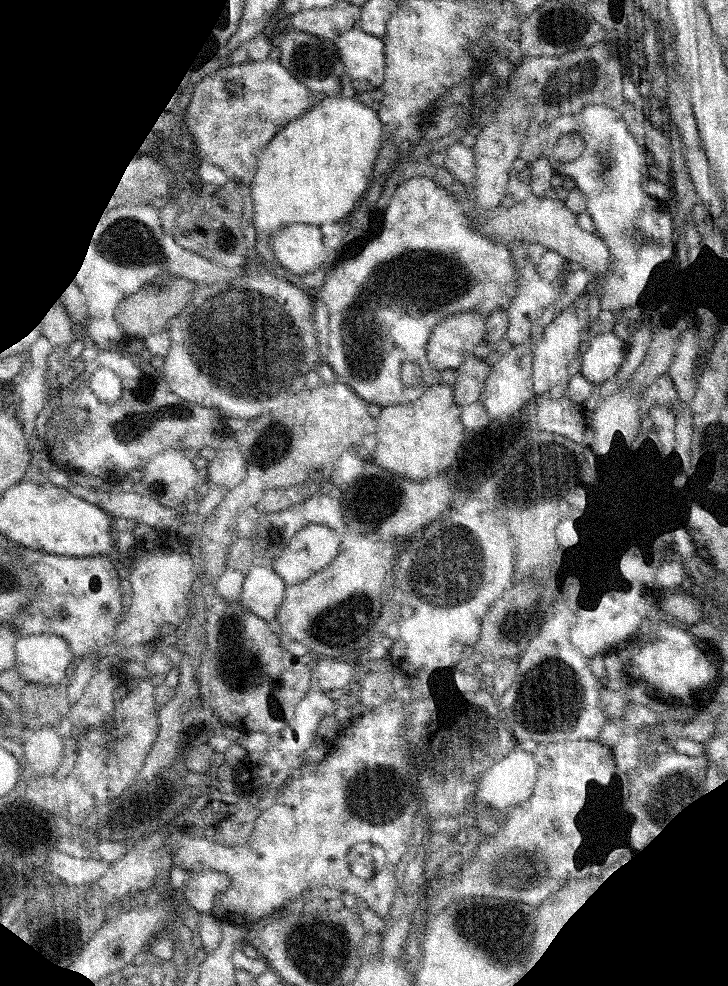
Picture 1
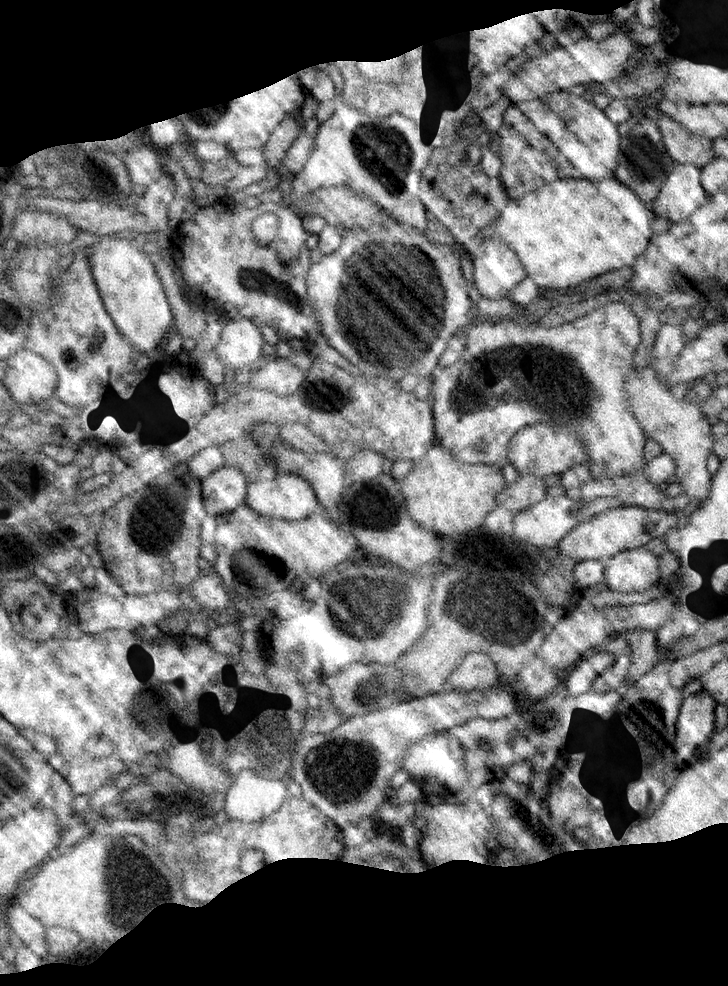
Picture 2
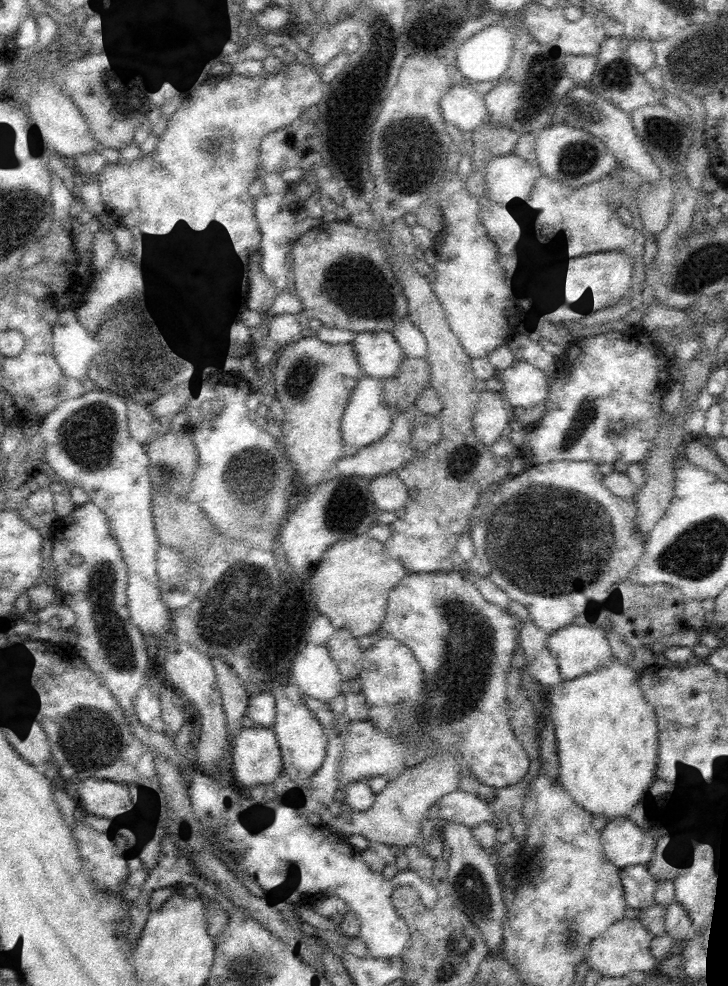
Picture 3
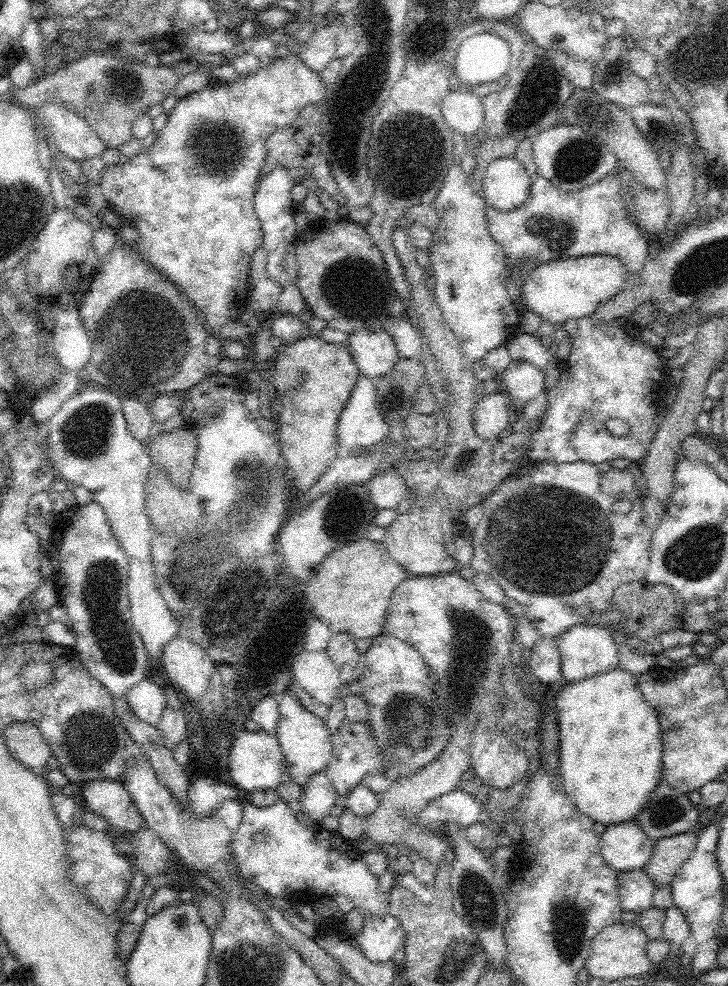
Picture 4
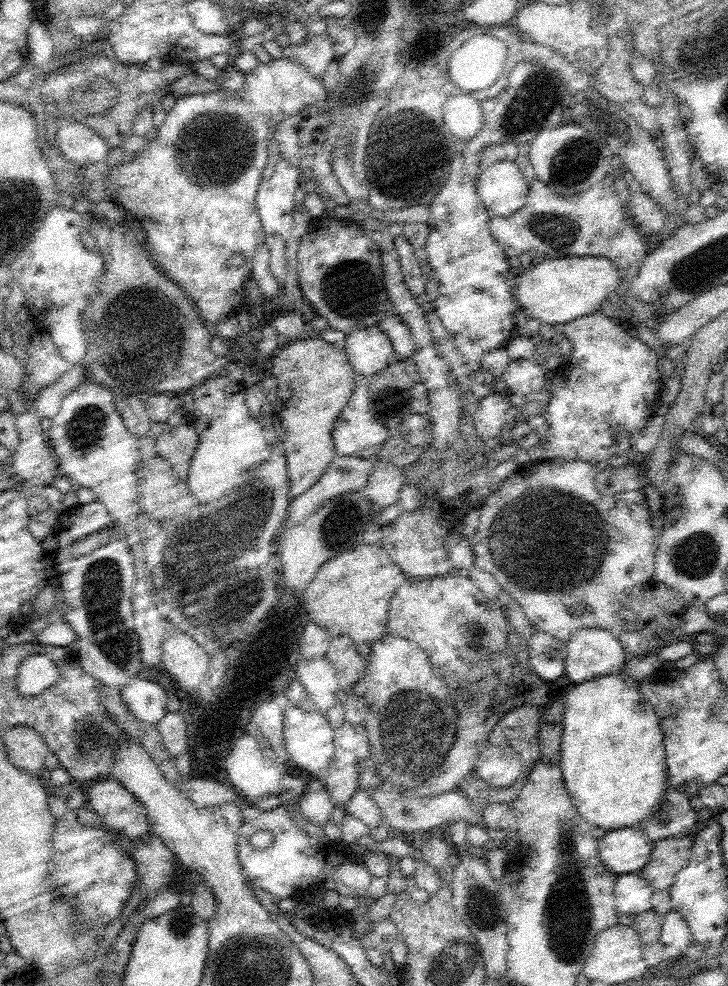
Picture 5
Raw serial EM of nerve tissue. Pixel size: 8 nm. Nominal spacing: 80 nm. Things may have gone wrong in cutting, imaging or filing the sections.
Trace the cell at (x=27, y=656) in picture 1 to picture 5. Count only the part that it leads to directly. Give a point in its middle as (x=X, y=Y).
(x=503, y=190)

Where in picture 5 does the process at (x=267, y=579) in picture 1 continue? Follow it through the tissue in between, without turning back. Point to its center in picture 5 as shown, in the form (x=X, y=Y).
(x=368, y=350)

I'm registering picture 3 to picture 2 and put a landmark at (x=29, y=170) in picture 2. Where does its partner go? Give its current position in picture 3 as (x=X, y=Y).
(x=722, y=196)

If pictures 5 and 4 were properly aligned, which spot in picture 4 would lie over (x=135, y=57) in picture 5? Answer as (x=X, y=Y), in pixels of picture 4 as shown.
(x=135, y=57)

